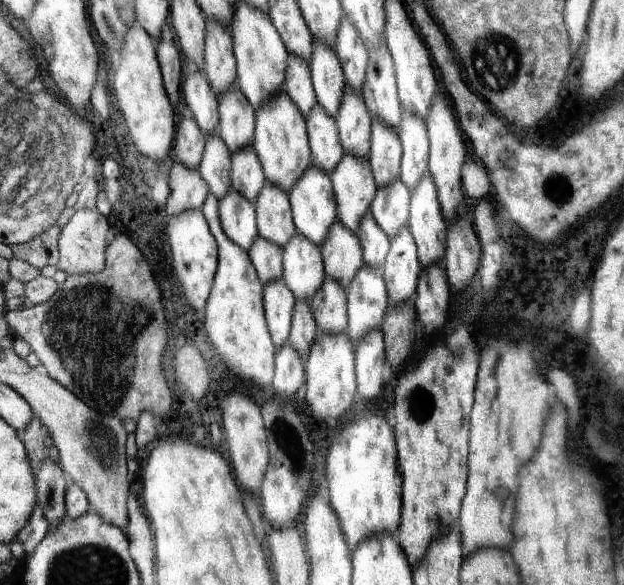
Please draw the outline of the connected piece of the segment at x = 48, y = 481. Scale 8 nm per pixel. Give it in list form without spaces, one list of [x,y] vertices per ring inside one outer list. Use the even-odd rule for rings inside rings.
[[[49,458],[42,462],[36,474],[36,504],[45,513],[53,528],[66,514],[65,491],[68,477],[59,463],[54,464]]]

